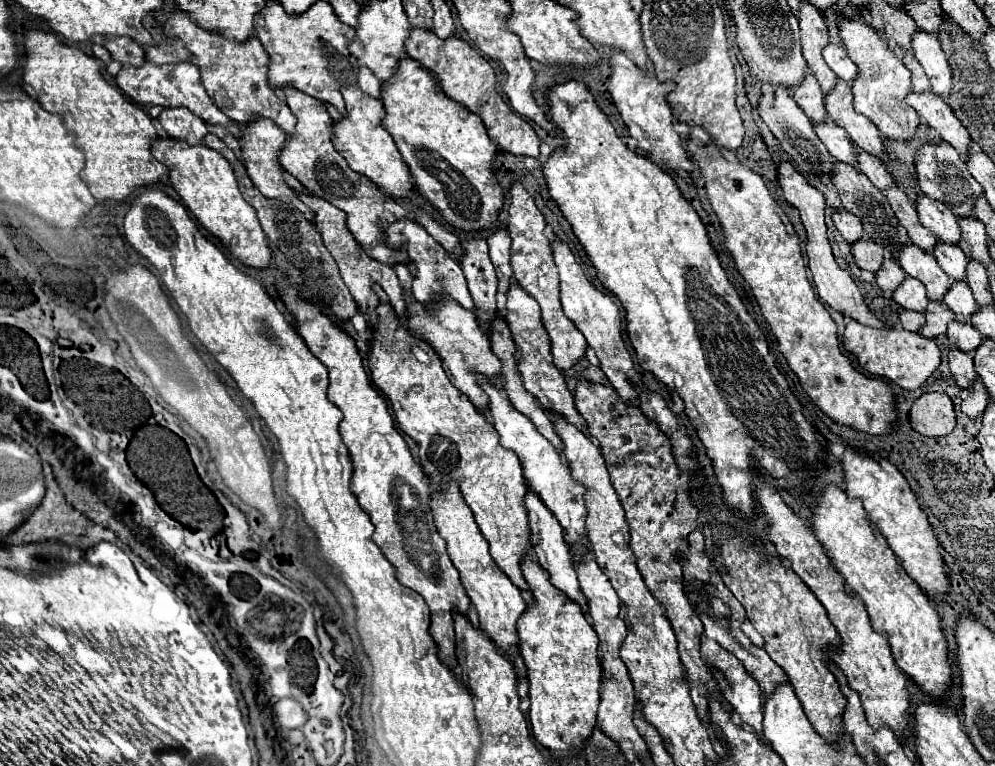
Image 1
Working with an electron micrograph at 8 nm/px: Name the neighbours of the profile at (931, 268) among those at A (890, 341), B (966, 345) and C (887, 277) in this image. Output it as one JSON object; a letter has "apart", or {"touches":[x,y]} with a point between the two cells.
{"A":"apart","B":"apart","C":{"touches":[900,266]}}

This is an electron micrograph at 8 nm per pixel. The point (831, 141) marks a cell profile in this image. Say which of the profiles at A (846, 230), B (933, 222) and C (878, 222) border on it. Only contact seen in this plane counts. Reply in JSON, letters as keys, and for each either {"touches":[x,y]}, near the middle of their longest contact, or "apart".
{"A":"apart","B":"apart","C":{"touches":[847,164]}}

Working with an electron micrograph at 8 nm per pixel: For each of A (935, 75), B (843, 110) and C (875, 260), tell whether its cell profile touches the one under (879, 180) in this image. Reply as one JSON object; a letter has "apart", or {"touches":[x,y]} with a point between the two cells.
{"A":"apart","B":{"touches":[871,154]},"C":"apart"}

